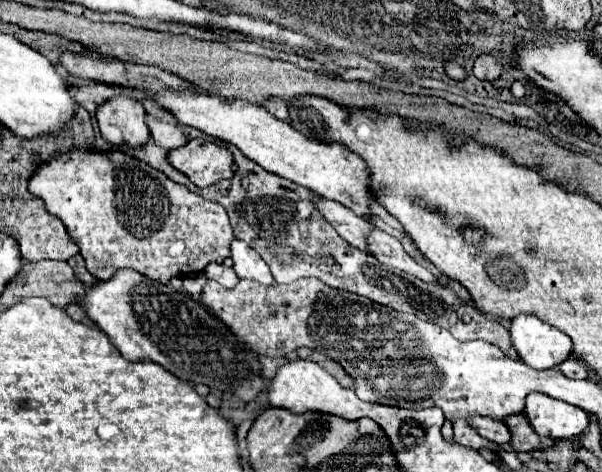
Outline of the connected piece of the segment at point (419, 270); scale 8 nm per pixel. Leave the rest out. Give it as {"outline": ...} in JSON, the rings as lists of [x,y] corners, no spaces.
{"outline":[[[375,227],[375,235],[371,235],[371,253],[383,263],[383,265],[389,265],[389,267],[395,267],[403,273],[409,273],[425,283],[443,283],[437,275],[433,275],[431,271],[427,271],[425,267],[421,267],[419,263],[415,263],[407,253],[405,249],[401,247],[401,243],[387,235],[385,231],[377,229]]]}

